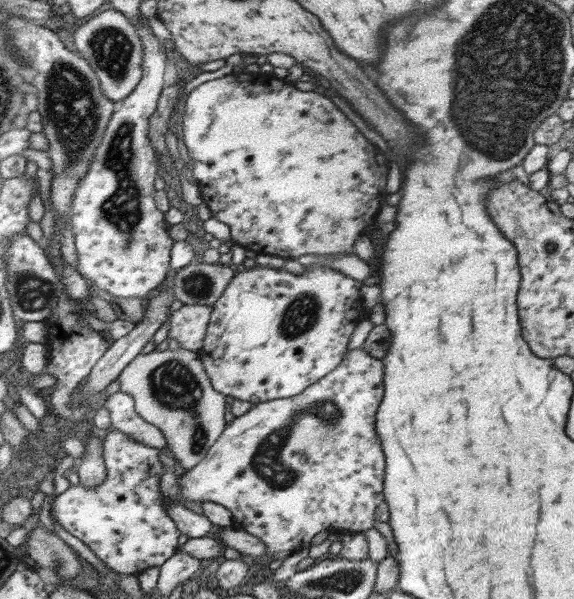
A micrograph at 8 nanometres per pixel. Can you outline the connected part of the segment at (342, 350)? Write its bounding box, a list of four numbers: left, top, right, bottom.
[201,265,368,405]

